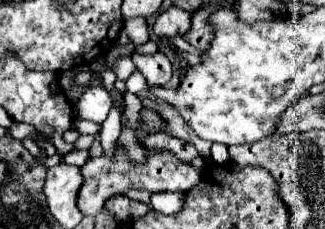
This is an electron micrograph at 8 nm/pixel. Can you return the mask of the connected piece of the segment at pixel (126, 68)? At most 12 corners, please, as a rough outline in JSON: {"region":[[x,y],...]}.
{"region":[[121,57],[113,65],[119,79],[127,79],[137,67],[131,57]]}

